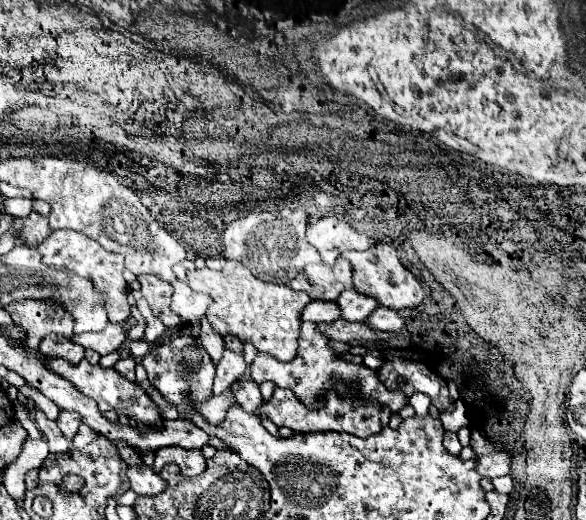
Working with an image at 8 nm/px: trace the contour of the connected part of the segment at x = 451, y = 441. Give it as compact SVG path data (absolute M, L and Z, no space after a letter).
M445 432L443 446L447 448L447 452L451 452L451 454L455 454L455 456L461 452L461 442L459 442L457 434L453 434L453 432Z

